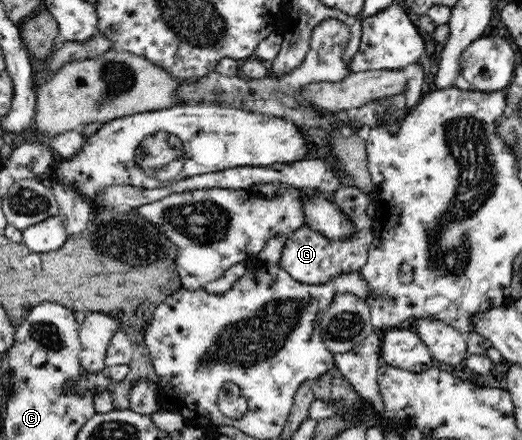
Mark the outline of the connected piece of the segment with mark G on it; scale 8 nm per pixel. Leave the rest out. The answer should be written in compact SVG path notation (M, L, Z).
M357 187L338 188L332 193L332 201L348 215L348 219L355 224L354 234L348 240L330 240L319 232L303 224L294 230L285 240L285 245L280 258L280 266L288 274L302 284L326 284L328 280L360 270L367 261L369 248L373 241L373 219L368 217L366 208L373 202L372 193L366 193Z

